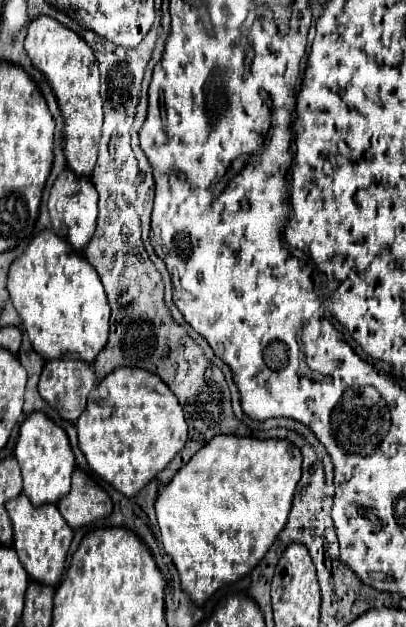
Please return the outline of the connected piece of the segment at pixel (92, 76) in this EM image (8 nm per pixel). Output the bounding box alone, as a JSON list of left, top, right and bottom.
[25,16,103,178]

